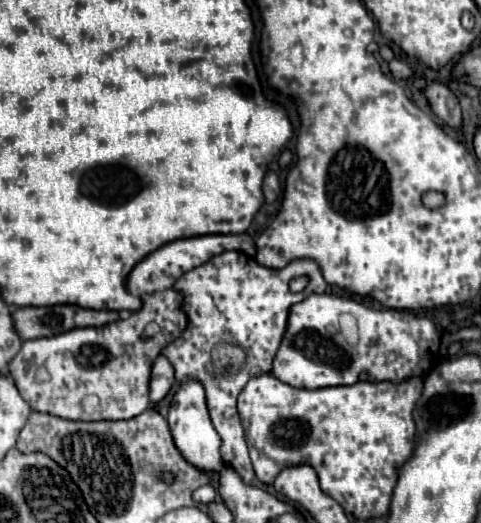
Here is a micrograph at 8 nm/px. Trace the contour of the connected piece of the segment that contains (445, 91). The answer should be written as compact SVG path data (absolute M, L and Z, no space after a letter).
M431 82L423 88L423 96L433 108L435 116L439 116L449 126L461 126L461 108L455 94L441 82Z

